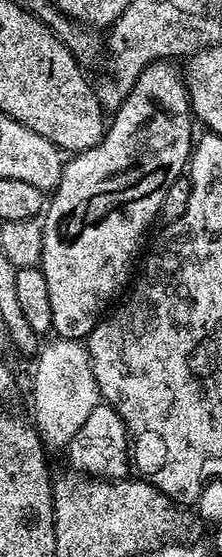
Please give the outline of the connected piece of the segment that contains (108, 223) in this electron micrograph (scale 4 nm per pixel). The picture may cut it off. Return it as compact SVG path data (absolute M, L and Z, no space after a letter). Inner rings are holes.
M159 60L148 64L140 72L140 76L136 80L136 84L132 84L132 88L128 92L128 96L122 101L120 109L113 111L112 117L109 119L105 134L102 139L92 148L75 153L74 158L65 163L62 167L62 175L60 176L60 184L52 191L51 200L44 210L44 221L42 222L42 235L44 236L44 248L42 249L42 261L40 269L44 272L44 280L48 280L48 296L52 299L52 330L59 339L62 340L85 340L90 337L90 333L94 331L94 327L100 321L102 309L121 292L127 289L128 283L131 281L132 275L136 270L136 262L134 266L134 257L138 254L138 245L142 242L142 237L146 234L146 229L154 222L154 217L159 217L162 209L162 201L164 200L164 192L168 192L168 188L172 188L172 184L177 178L183 177L184 171L187 169L192 153L192 147L196 141L196 133L194 134L195 119L192 117L190 109L190 95L187 94L184 85L183 75L180 73L173 61Z

